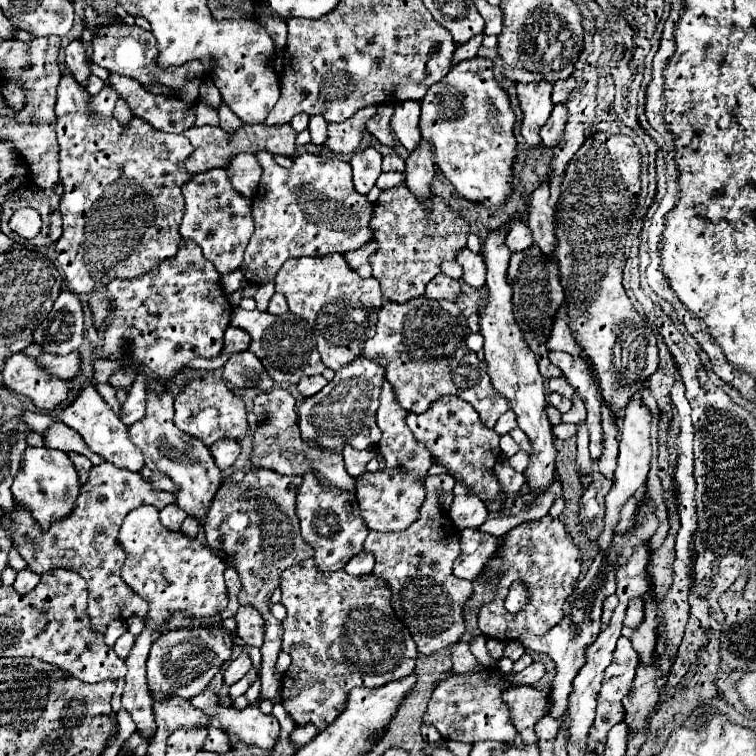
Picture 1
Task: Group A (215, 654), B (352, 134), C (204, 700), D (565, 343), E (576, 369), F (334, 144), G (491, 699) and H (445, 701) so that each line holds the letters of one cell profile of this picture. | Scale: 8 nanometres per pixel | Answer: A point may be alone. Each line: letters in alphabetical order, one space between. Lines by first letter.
A
B F
C
D
E
G H

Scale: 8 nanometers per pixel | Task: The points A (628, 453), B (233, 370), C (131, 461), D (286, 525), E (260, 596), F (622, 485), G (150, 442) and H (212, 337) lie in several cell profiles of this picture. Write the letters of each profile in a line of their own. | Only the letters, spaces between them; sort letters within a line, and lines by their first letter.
A F
B
C
D E
G
H

